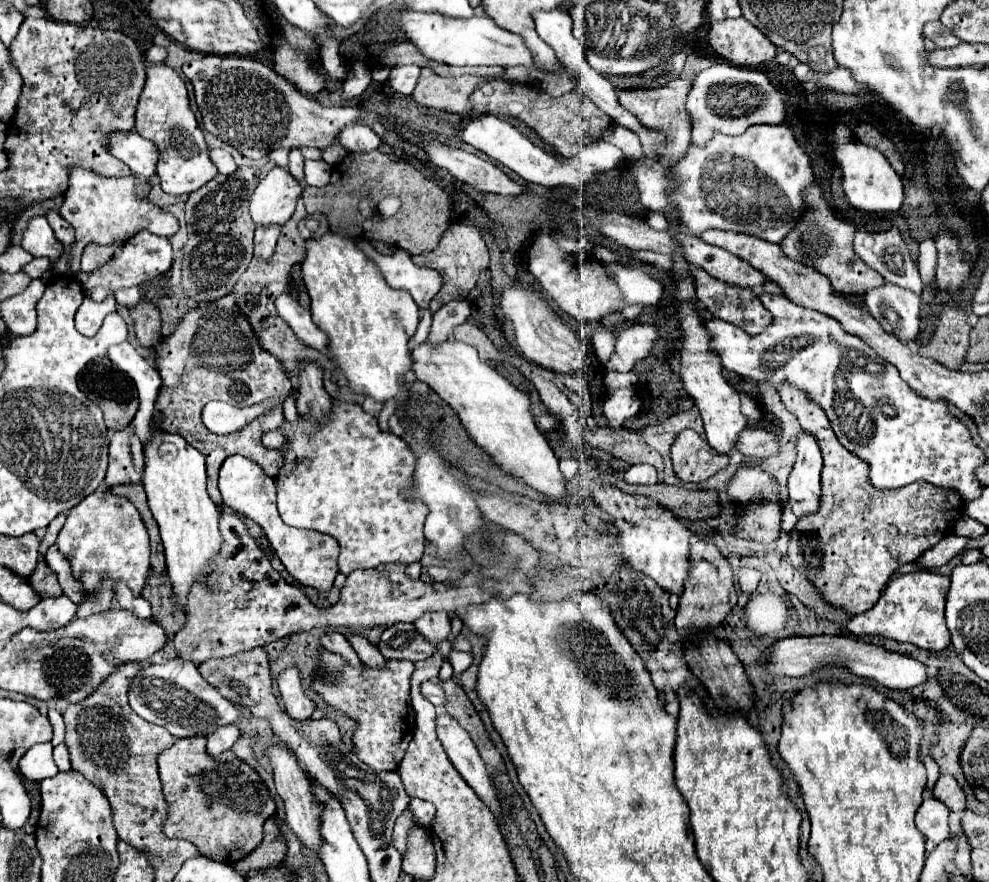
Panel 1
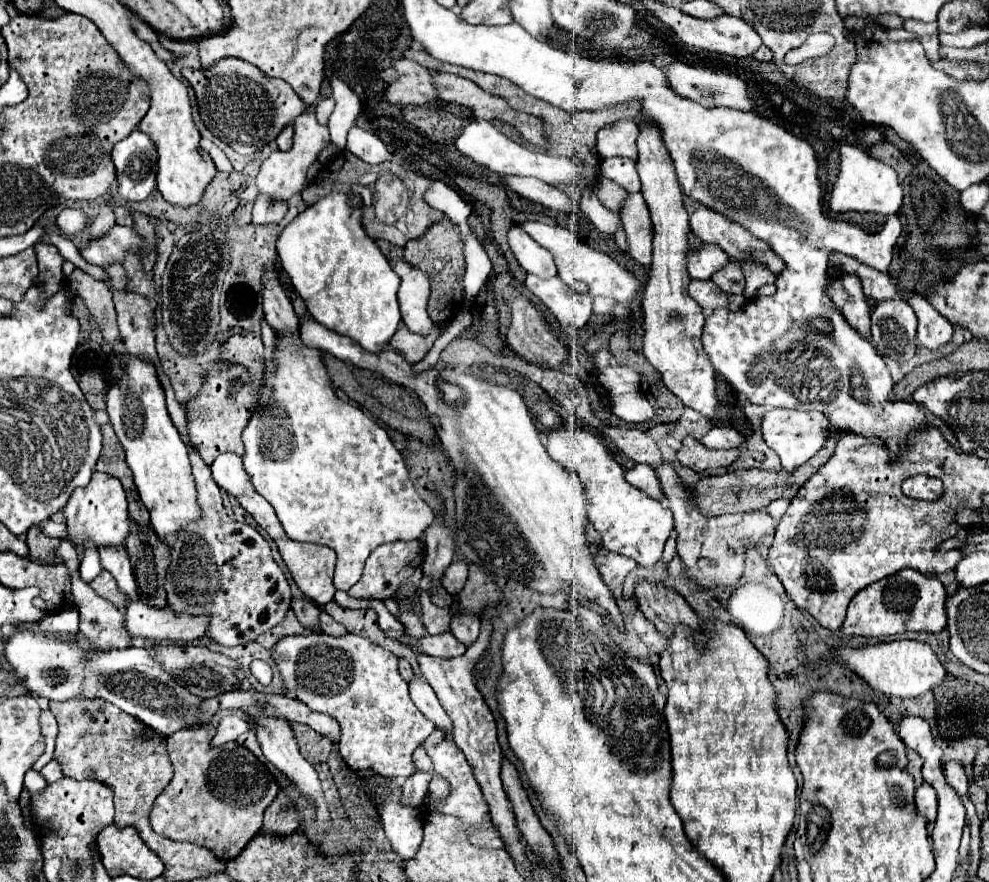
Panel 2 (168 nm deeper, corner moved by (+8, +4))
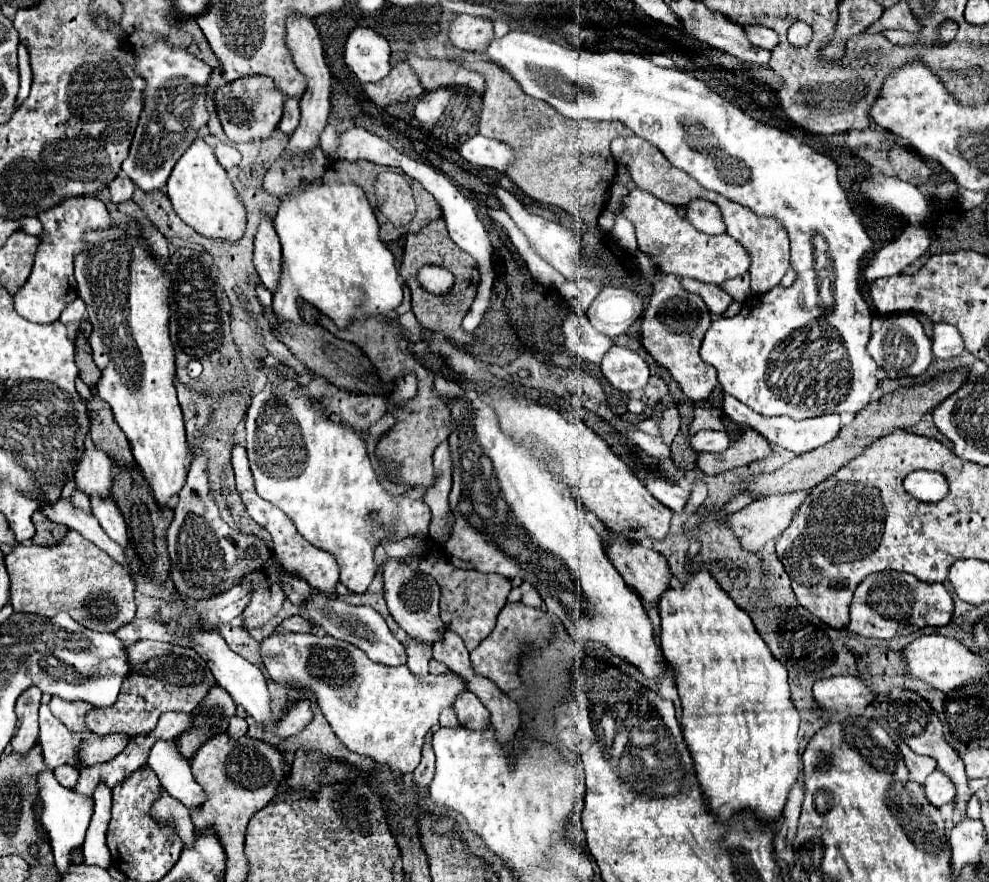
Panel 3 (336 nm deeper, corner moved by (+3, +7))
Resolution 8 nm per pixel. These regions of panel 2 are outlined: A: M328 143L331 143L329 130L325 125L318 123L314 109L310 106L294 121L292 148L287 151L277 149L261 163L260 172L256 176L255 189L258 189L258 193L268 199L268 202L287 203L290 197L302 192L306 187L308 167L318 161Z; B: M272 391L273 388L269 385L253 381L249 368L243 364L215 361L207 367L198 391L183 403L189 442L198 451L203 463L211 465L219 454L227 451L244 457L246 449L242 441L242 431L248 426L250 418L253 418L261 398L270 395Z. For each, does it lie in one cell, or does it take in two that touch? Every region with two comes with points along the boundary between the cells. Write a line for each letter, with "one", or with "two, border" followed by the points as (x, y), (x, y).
A: one
B: one

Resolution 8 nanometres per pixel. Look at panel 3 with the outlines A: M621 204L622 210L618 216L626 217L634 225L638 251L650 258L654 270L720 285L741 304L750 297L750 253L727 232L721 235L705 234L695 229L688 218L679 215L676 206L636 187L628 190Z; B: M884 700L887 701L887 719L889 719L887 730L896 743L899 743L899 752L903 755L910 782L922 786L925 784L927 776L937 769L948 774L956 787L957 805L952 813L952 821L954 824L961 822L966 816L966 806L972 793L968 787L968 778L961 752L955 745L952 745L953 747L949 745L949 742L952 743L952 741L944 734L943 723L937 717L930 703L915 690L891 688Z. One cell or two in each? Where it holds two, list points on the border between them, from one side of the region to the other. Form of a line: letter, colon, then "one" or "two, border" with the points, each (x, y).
A: two, border (747, 274), (744, 273), (725, 280), (720, 285)
B: two, border (899, 744), (905, 744), (918, 754), (930, 756), (936, 763), (937, 768)

